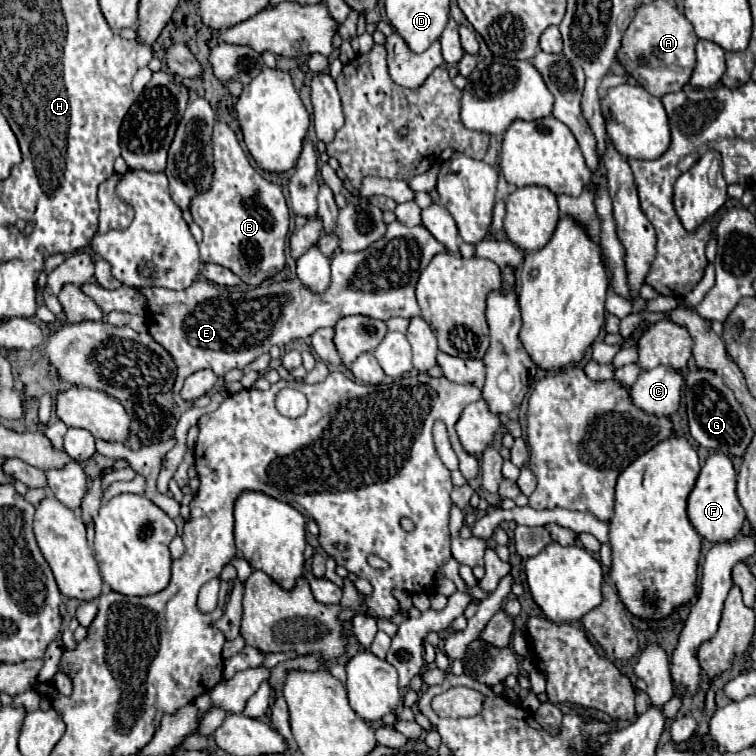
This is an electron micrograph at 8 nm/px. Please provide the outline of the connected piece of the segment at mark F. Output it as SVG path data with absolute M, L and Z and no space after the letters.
M722 452L712 454L702 466L700 476L688 496L688 520L692 522L694 530L712 544L732 542L736 534L742 530L746 516L736 498L736 472L726 454Z

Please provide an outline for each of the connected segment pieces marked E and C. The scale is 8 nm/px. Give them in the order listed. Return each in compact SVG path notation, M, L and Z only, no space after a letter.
M392 222L384 238L368 246L368 250L334 252L332 280L324 294L308 290L298 278L234 292L206 280L196 280L190 288L180 292L144 286L140 292L148 300L148 332L176 362L178 376L172 392L178 394L184 378L198 370L208 368L222 378L228 370L244 368L254 362L260 354L266 354L270 346L308 338L318 328L334 326L340 318L350 314L378 320L418 316L420 306L414 296L414 286L424 268L424 258L428 264L442 250L444 246L424 226L408 228L400 222Z
M656 366L642 372L638 380L628 388L632 404L646 414L672 416L680 406L682 376L668 370L666 366Z

